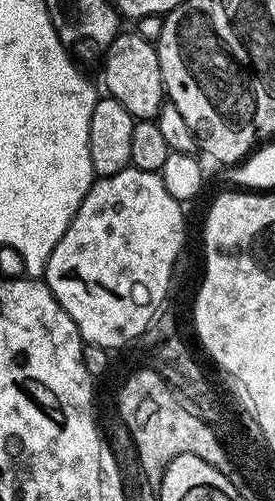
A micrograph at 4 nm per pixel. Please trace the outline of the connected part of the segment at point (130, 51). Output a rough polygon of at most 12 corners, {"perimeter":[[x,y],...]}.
{"perimeter":[[118,33],[103,59],[108,97],[137,120],[167,100],[154,43]]}

